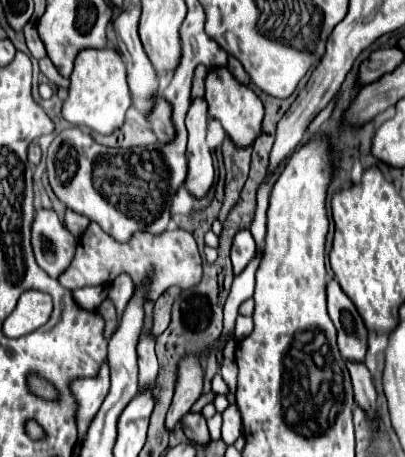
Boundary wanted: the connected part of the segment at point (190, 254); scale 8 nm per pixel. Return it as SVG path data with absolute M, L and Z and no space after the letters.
M90 223L80 239L80 247L84 253L76 253L68 271L64 271L64 275L58 279L60 285L70 291L88 285L110 285L112 279L116 279L120 273L128 273L134 279L134 285L142 283L146 275L152 275L152 291L148 293L148 299L156 301L172 285L190 289L202 281L203 267L198 245L193 235L182 229L166 230L160 235L138 231L128 243L118 243L108 233L104 233L98 223Z

